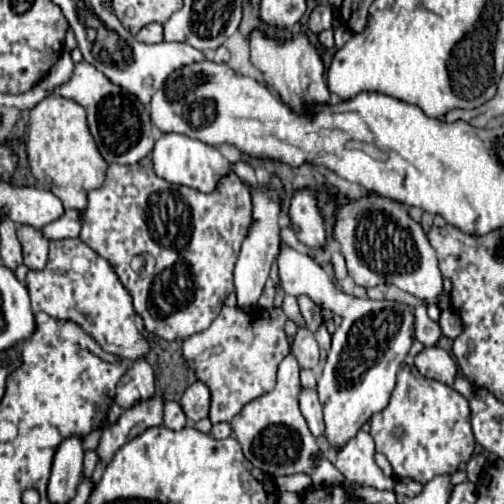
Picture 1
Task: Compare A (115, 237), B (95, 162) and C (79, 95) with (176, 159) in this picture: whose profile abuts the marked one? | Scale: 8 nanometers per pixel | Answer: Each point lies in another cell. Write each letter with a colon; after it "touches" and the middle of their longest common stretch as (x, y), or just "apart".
A: touches (186, 185)
B: apart
C: touches (153, 146)

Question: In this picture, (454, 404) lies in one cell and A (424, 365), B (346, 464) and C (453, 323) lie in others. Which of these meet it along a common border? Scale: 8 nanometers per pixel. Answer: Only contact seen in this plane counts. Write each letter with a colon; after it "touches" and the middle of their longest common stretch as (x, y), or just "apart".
A: touches (428, 377)
B: touches (373, 441)
C: apart

